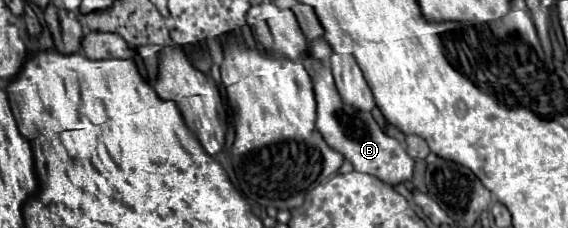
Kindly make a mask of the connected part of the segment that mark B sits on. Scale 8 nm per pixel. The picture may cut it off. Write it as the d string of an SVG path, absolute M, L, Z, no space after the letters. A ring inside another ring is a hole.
M313 60L311 76L313 76L313 92L315 92L315 100L317 100L315 128L321 132L323 140L333 150L343 154L343 158L347 158L357 172L373 174L391 186L399 184L403 180L411 180L413 178L413 158L405 152L403 144L399 144L395 138L383 134L383 130L377 126L377 122L373 120L373 116L369 112L355 110L353 106L347 106L339 98L329 64L323 60Z

